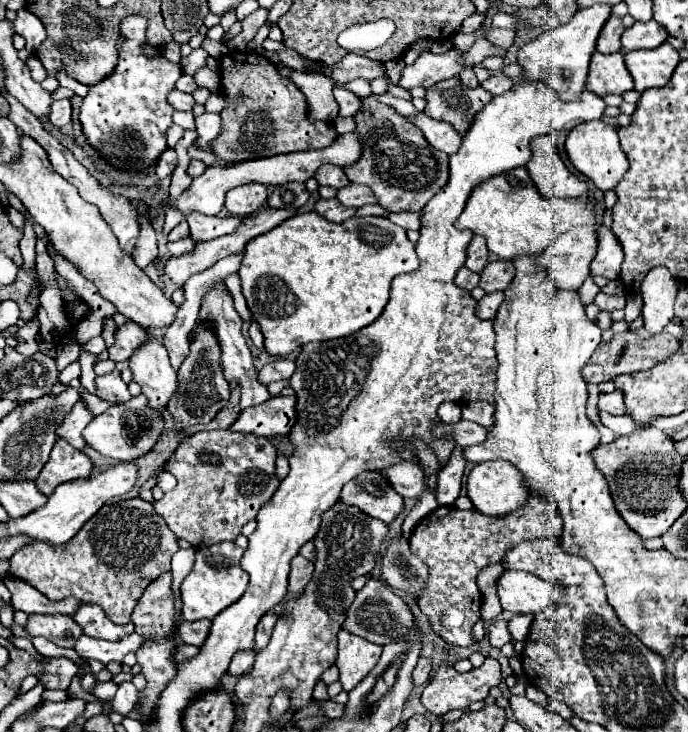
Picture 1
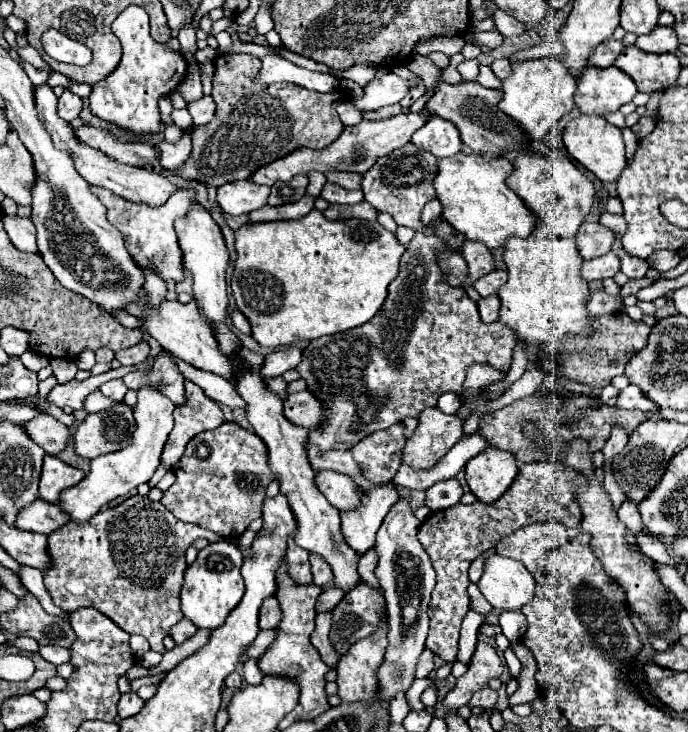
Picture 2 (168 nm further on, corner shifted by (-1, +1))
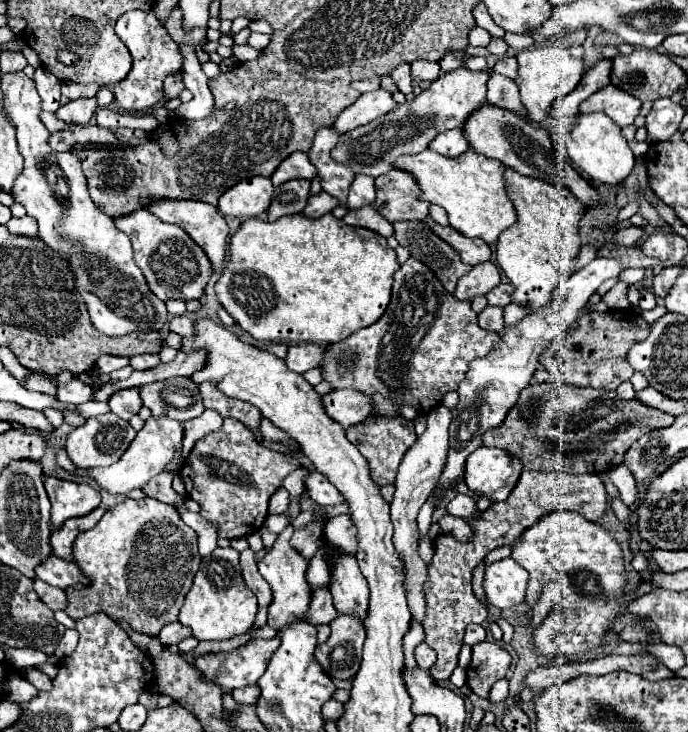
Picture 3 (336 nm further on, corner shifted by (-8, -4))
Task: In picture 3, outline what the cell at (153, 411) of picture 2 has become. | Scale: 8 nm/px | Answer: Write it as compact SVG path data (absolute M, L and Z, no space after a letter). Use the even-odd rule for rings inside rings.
M150 417L144 427L138 431L136 439L130 443L126 453L118 459L118 463L110 467L88 469L88 475L94 479L100 491L108 491L112 495L128 495L134 489L142 489L146 481L158 475L164 469L176 469L180 461L182 449L182 423L170 417Z

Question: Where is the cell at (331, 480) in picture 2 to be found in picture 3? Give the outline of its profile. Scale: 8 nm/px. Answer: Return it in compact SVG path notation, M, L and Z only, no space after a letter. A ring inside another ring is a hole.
M310 473L308 481L306 481L306 489L308 489L310 499L316 501L318 505L344 503L338 489L334 489L334 485L330 485L330 481L326 481L326 477L322 477L322 473Z

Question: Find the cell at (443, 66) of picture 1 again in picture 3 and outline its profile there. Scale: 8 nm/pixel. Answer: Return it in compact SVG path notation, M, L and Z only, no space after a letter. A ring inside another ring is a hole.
M378 87L376 91L360 95L360 99L346 109L346 113L342 111L338 115L338 119L336 119L336 123L332 127L336 131L340 131L340 133L346 133L346 131L350 131L354 127L366 125L366 123L390 113L392 109L396 109L396 105L398 103L394 101L394 93L388 91L388 89Z

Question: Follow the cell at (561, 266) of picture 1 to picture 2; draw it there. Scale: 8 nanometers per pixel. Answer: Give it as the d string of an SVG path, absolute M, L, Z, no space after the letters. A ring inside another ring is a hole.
M583 222L575 240L577 240L577 248L579 248L583 260L591 260L591 258L603 256L605 252L611 250L615 232L599 222Z

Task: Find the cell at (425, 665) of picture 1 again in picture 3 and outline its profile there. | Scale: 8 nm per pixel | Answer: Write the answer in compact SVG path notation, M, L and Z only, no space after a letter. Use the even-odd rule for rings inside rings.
M420 643L416 647L416 661L418 661L418 667L420 669L426 669L428 671L434 665L434 661L436 661L436 653L426 643Z

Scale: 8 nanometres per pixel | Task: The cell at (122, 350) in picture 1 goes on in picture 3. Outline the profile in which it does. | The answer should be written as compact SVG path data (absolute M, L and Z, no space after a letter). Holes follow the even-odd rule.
M146 353L146 355L134 355L130 359L130 367L132 369L140 369L140 371L152 369L156 365L160 365L160 357L158 355L150 355L150 353Z

